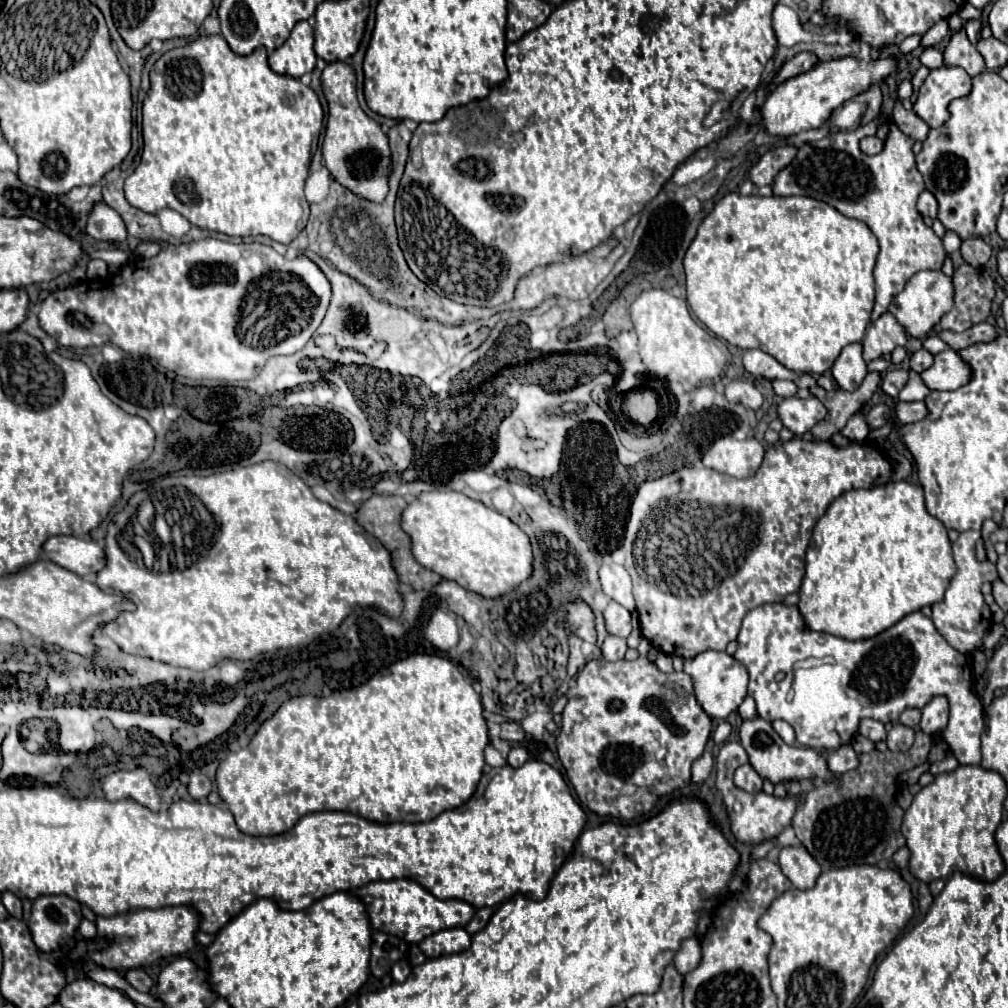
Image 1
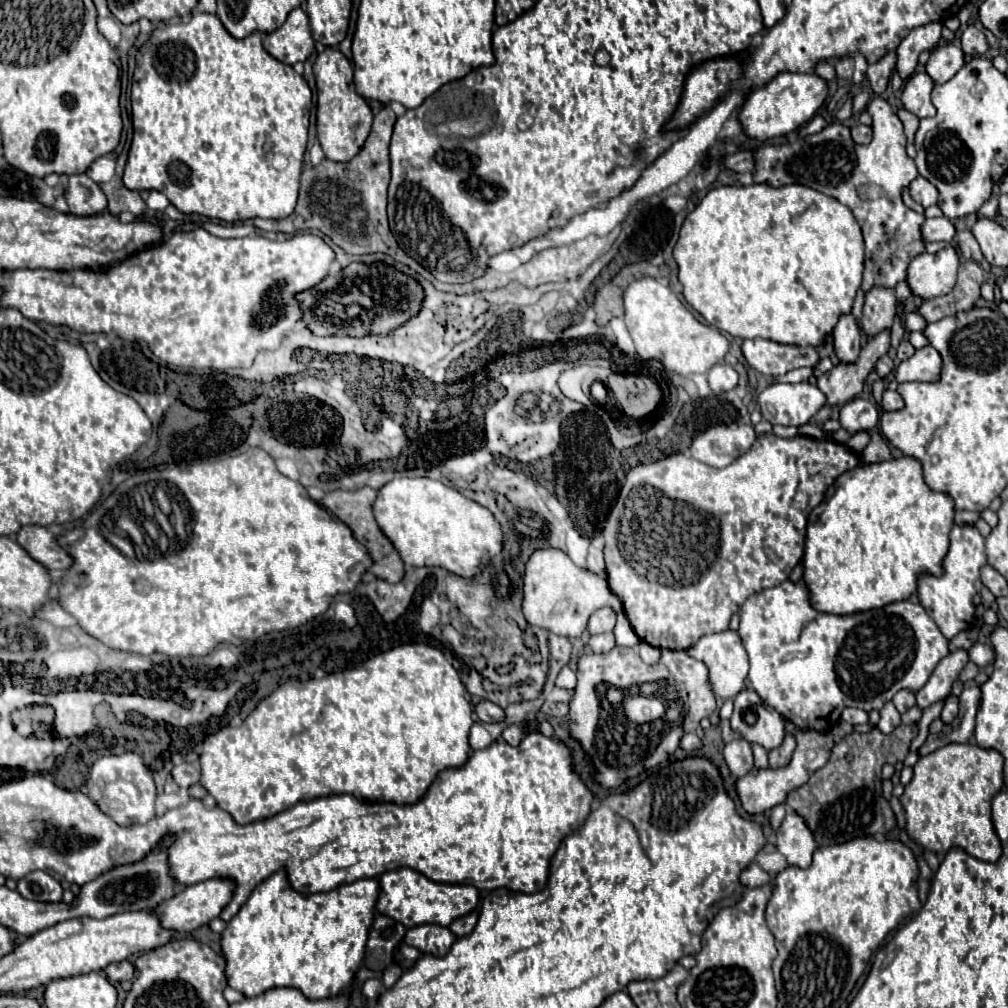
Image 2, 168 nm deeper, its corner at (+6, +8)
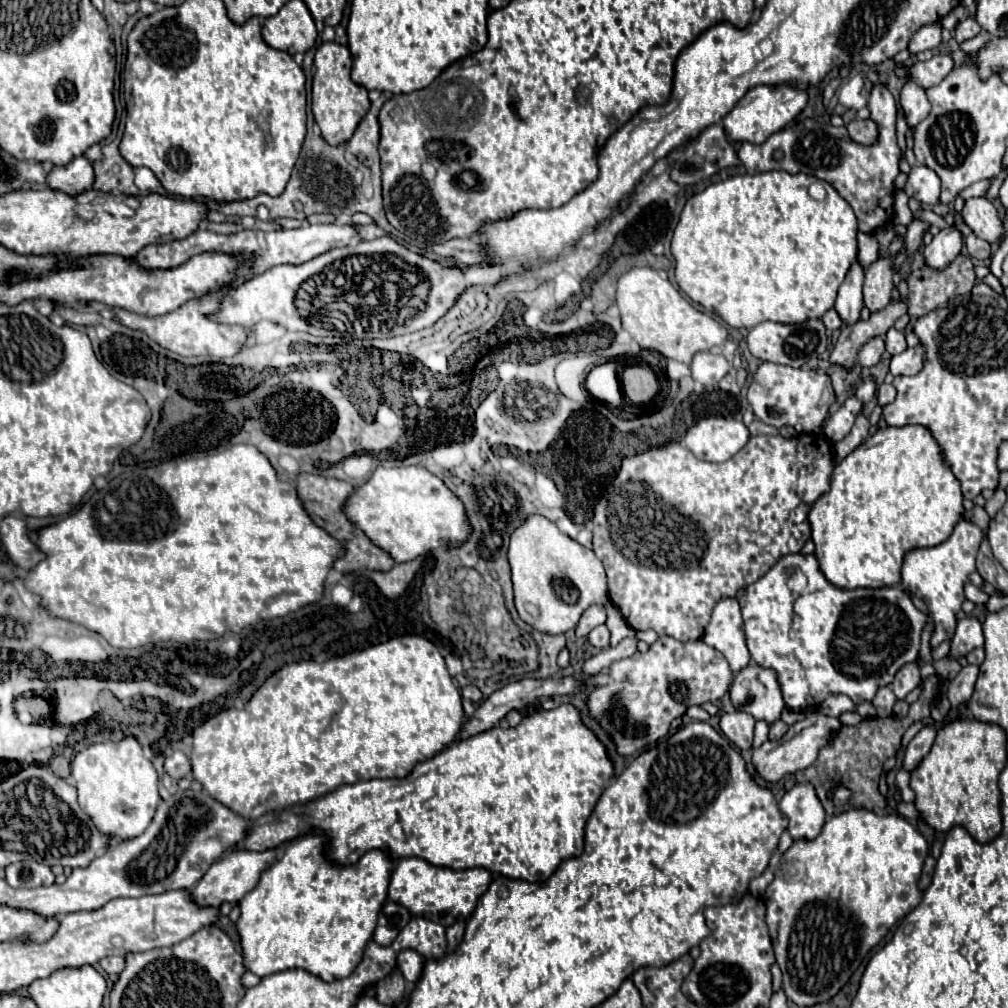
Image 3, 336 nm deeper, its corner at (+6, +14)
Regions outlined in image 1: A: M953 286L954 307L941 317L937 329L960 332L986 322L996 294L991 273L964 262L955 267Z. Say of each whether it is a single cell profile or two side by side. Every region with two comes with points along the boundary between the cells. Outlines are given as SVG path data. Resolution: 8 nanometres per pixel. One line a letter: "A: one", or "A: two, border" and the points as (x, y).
A: one

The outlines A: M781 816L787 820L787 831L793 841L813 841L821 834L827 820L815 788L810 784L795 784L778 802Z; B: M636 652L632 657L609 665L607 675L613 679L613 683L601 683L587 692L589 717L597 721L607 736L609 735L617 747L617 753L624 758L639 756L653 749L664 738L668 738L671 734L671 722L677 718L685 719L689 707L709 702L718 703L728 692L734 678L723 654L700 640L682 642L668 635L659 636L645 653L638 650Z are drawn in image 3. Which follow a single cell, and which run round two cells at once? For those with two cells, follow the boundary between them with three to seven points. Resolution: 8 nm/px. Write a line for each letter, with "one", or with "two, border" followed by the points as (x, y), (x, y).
A: one
B: one

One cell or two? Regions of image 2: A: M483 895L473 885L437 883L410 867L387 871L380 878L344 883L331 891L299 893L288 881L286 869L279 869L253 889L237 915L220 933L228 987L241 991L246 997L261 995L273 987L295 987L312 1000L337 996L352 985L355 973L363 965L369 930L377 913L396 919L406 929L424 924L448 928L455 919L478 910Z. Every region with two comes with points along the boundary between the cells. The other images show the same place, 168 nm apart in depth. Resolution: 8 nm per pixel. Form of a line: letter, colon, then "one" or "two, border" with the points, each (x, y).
A: two, border (379, 878), (379, 894), (375, 904), (377, 912)

